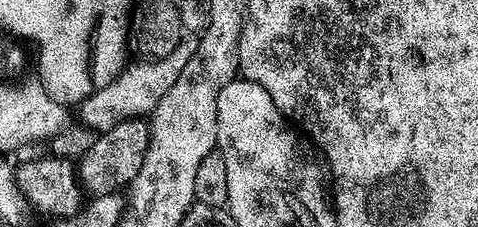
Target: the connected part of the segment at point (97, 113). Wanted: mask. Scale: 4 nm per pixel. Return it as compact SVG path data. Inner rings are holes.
M187 34L176 41L167 53L151 58L155 60L135 64L133 62L126 65L118 78L111 82L109 86L102 87L101 90L83 100L83 103L79 106L79 111L81 111L80 121L94 131L104 132L112 129L115 125L119 125L122 121L150 115L157 102L169 92L174 82L177 82L181 70L189 64L189 59L195 56L198 45L199 36Z

